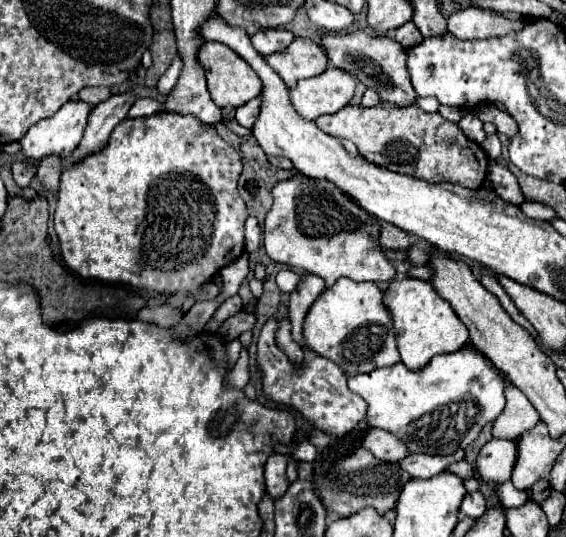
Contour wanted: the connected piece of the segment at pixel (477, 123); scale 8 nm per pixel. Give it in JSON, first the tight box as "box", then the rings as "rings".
{"box":[459,114,485,144],"rings":[[[467,114],[465,118],[461,118],[459,126],[461,126],[461,130],[465,132],[465,136],[471,138],[473,142],[481,144],[481,142],[485,140],[485,132],[481,130],[481,120],[479,120],[475,114]]]}

